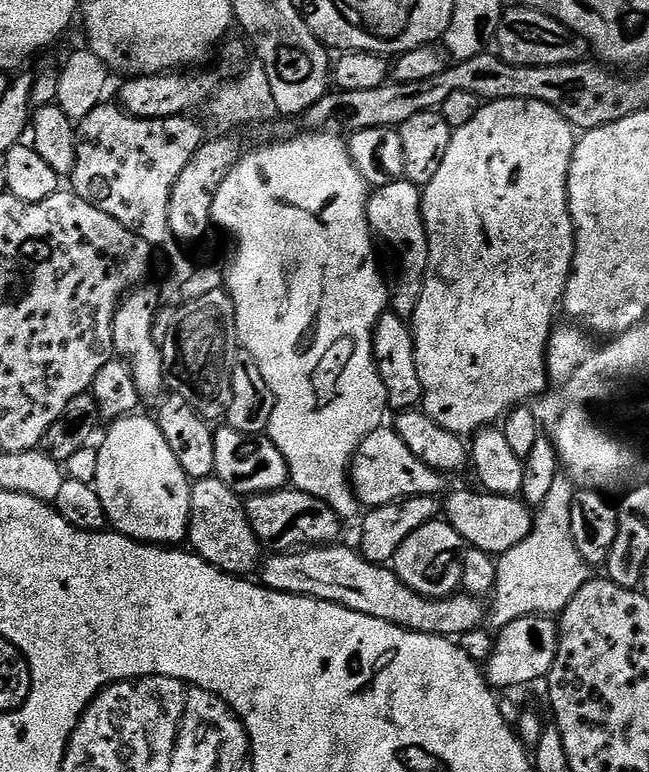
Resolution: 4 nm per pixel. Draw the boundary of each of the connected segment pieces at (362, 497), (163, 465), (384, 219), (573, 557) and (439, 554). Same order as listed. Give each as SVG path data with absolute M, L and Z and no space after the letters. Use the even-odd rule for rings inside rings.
M381 426L376 432L371 432L356 447L356 455L350 465L352 491L356 493L357 501L368 510L411 496L439 497L445 491L444 480L445 473L435 472L420 461L392 426Z
M133 414L107 425L108 433L98 444L98 474L94 485L102 506L106 506L108 523L115 531L121 532L132 540L161 546L180 546L188 539L188 519L190 518L190 498L192 484L188 475L178 466L174 450L162 438L162 430L155 419Z
M393 180L390 184L379 185L368 197L368 222L377 237L388 240L390 247L396 251L400 259L400 269L396 272L396 281L390 284L390 308L396 315L410 318L416 309L416 302L420 297L420 290L424 285L424 271L428 268L428 235L420 209L421 189L411 184L409 180Z
M565 494L560 504L549 502L535 513L530 534L518 542L510 550L499 553L496 560L496 591L490 600L490 624L493 629L505 628L510 622L518 622L518 618L527 616L555 617L582 590L582 586L590 579L590 569L585 564L582 554L578 554L578 546L574 546L574 534L570 530L571 495Z
M447 522L423 524L402 542L390 564L396 577L410 590L429 598L443 598L460 588L465 547L464 539Z

